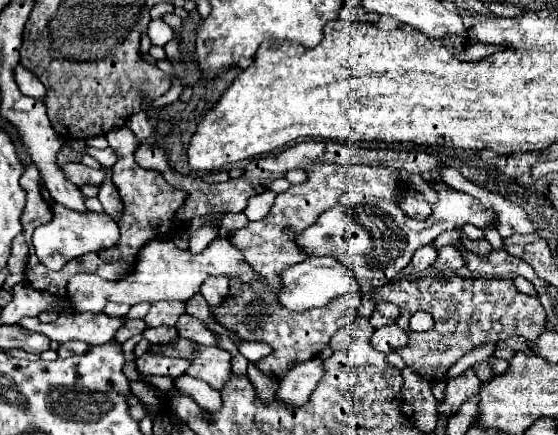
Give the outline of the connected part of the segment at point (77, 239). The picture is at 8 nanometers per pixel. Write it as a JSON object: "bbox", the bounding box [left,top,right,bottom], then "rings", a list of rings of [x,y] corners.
{"bbox":[33,204,119,270],"rings":[[[53,204],[53,220],[35,228],[33,246],[39,262],[49,270],[61,270],[69,260],[79,258],[87,252],[97,252],[115,246],[119,240],[117,222],[105,212],[75,212],[63,208],[61,204]]]}

